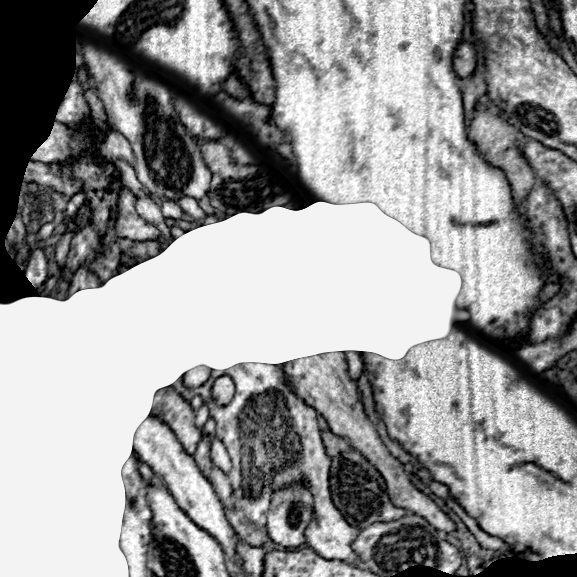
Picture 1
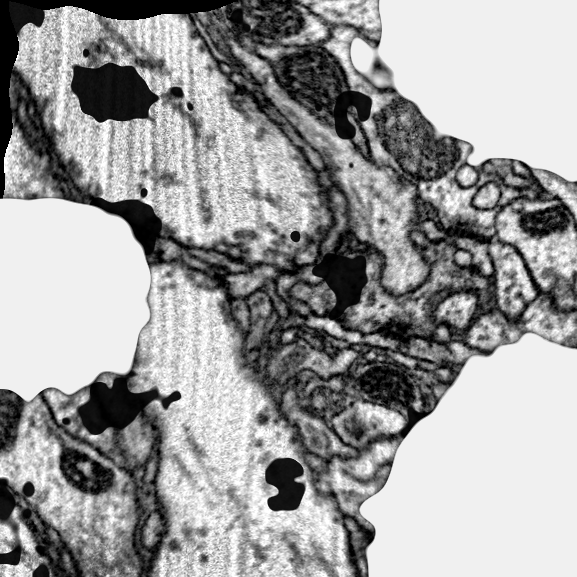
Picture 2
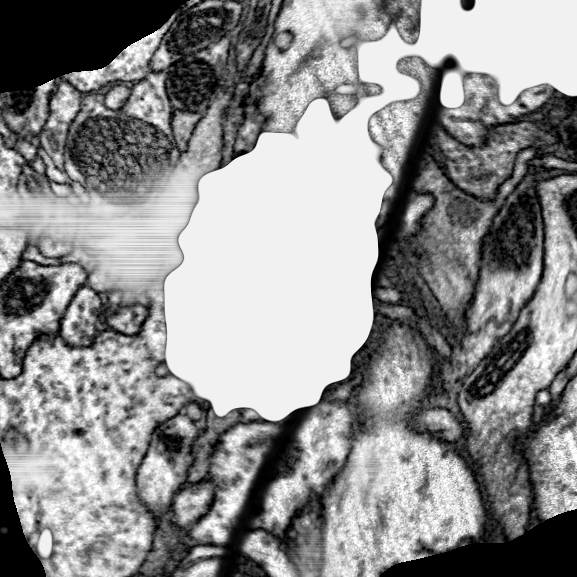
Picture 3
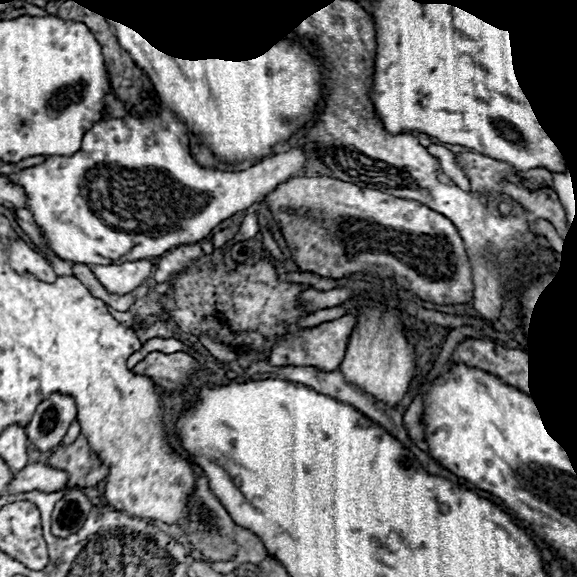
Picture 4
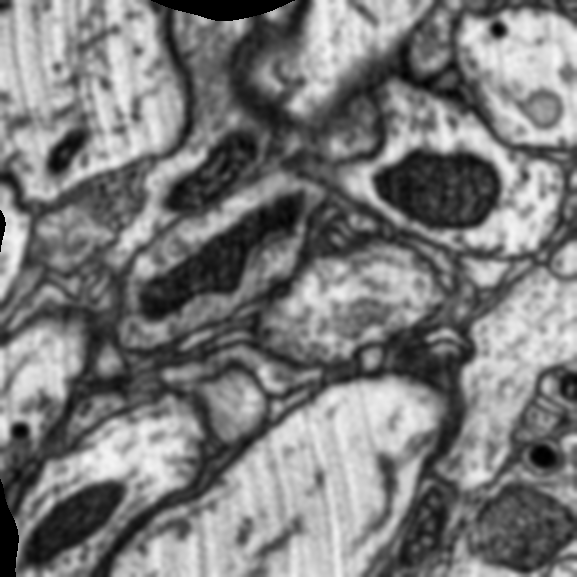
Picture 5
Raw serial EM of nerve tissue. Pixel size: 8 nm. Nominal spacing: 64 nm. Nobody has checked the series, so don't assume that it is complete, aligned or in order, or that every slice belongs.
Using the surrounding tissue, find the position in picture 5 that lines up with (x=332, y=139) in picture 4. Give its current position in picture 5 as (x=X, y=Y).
(x=229, y=144)

